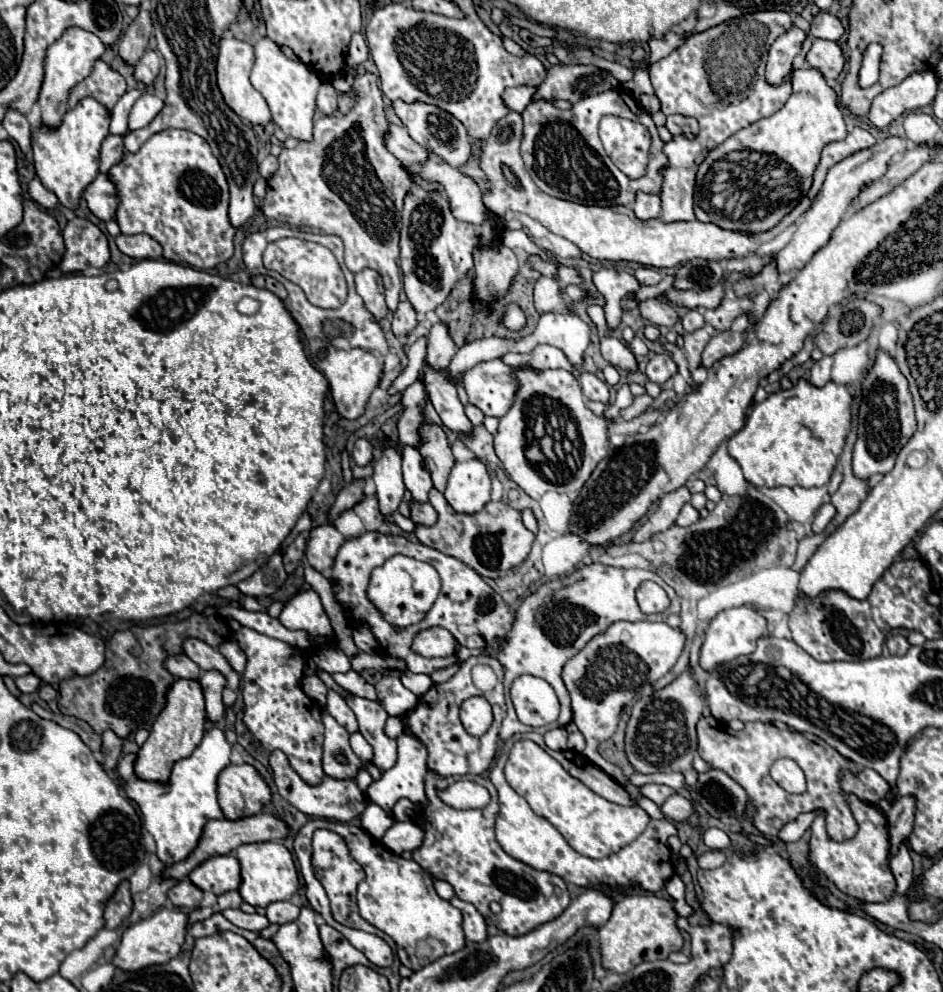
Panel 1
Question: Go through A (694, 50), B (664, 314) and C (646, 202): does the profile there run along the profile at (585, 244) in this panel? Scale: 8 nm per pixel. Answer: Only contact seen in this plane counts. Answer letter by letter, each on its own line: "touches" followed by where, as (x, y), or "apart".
A: touches (675, 221)
B: apart
C: touches (639, 217)

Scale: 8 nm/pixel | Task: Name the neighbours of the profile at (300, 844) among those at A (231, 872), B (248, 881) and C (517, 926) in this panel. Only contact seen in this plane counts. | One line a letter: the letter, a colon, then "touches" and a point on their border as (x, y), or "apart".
A: apart
B: touches (297, 869)
C: touches (422, 869)

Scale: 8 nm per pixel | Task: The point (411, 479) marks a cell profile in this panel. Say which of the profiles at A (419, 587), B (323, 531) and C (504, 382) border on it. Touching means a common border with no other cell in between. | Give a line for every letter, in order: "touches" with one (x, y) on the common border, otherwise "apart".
A: apart
B: apart
C: apart

